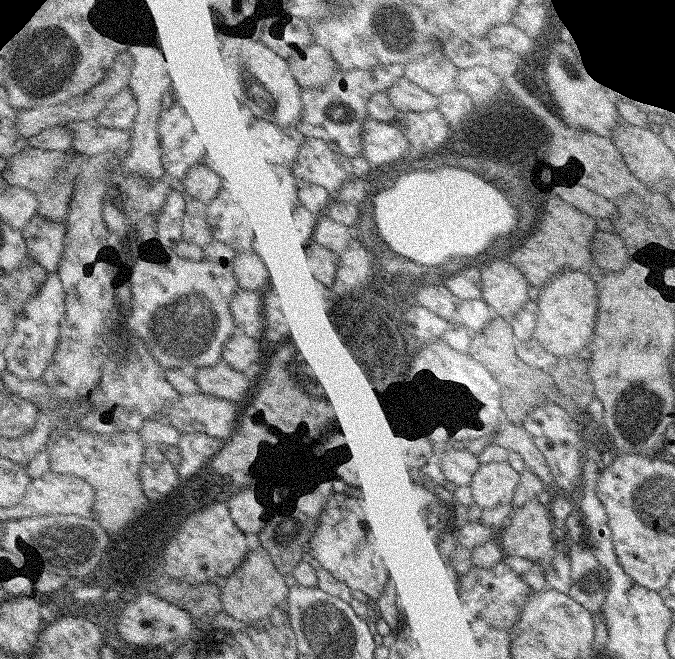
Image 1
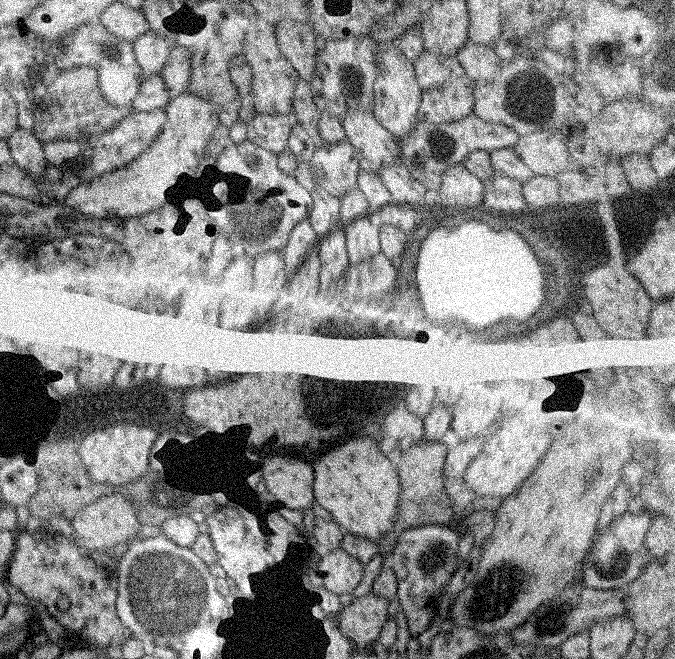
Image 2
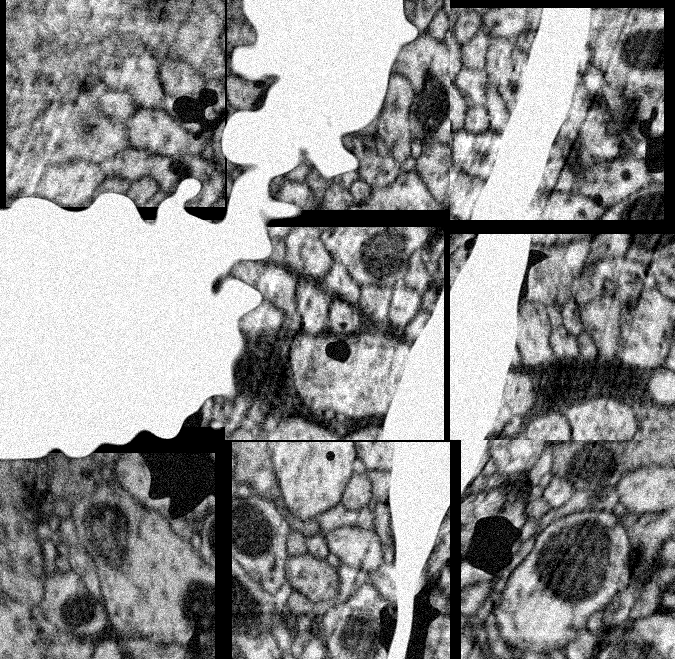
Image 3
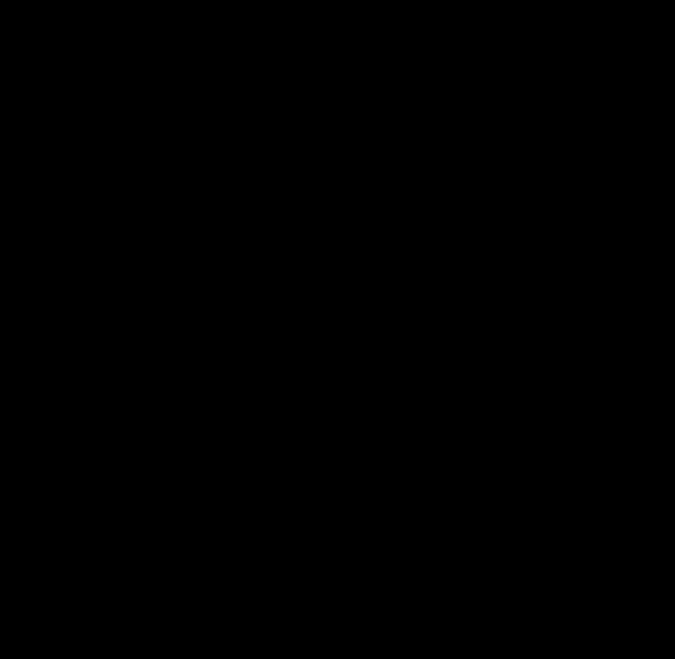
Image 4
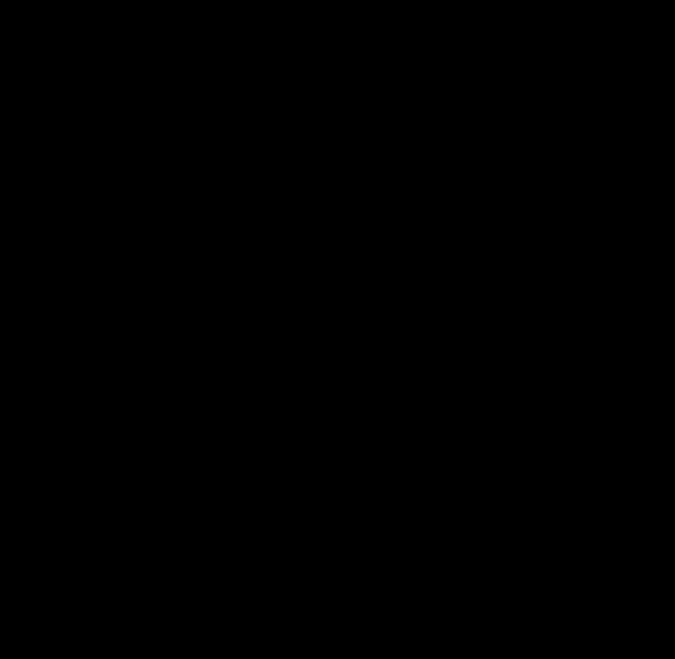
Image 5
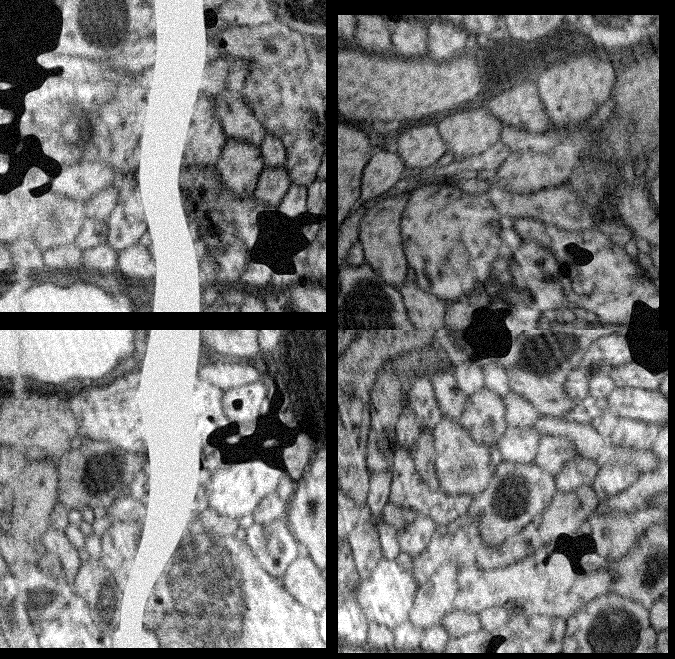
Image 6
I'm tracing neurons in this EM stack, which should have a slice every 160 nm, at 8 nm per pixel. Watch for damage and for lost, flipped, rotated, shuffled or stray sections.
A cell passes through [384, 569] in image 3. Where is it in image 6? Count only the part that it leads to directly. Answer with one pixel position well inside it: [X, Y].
[424, 312]

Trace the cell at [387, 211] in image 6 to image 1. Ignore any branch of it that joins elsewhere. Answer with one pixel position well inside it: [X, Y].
[493, 484]

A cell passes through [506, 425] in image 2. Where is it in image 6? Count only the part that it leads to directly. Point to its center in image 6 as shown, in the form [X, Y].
[239, 490]

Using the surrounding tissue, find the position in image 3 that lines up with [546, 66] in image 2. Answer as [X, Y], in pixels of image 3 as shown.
[64, 91]

